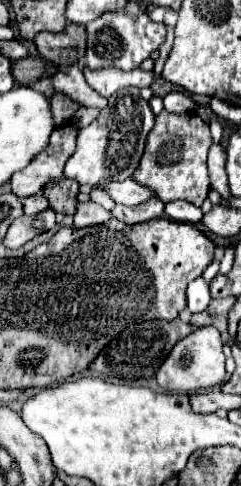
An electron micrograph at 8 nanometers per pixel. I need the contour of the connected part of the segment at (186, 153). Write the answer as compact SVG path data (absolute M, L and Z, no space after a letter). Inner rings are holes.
M164 110L156 116L156 124L148 136L144 156L138 170L134 172L134 180L138 180L142 186L154 188L162 202L186 200L194 206L202 206L208 196L206 156L210 144L210 128L198 114L168 114Z

